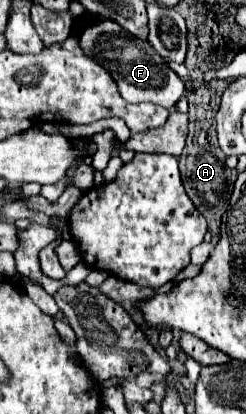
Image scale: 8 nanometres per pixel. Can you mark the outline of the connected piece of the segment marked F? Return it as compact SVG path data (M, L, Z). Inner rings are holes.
M98 16L96 24L88 26L80 34L78 44L88 58L96 60L102 68L106 68L106 72L118 84L120 96L126 102L136 102L136 104L152 102L152 104L158 104L164 108L172 108L186 90L186 84L178 78L176 72L172 72L168 68L164 58L158 52L154 52L154 48L148 46L148 42L138 40L136 36L132 36L130 32L120 28L120 24L116 24L110 18Z

